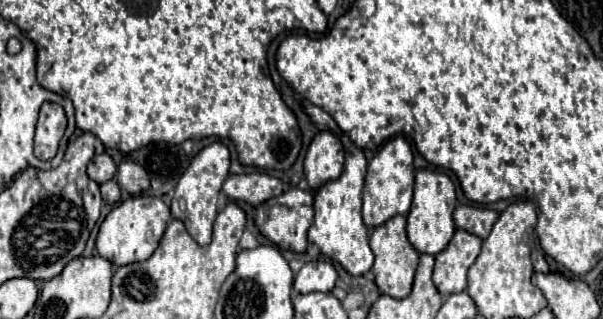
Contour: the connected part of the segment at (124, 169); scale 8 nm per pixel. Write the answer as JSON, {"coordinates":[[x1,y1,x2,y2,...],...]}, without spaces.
{"coordinates":[[123,161,119,165,115,181,129,195,141,195,141,193,145,193,151,187,149,185,149,173,141,165,131,163,131,161]]}

